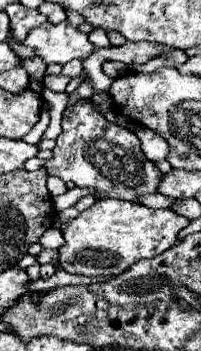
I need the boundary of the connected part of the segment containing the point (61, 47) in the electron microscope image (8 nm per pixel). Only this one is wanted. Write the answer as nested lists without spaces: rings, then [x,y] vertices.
[[[45,21],[43,25],[29,31],[25,39],[27,47],[37,49],[37,55],[49,65],[59,63],[65,65],[71,59],[85,61],[97,47],[87,39],[87,33],[73,29],[69,21],[51,23]]]

